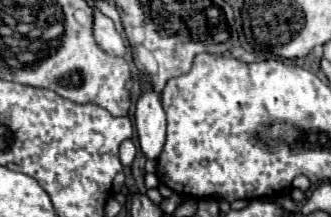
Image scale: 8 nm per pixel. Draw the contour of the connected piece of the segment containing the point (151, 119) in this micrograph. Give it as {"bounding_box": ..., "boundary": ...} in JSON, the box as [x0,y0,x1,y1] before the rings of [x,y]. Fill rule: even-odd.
{"bounding_box":[135,90,165,160],"boundary":[[[147,90],[141,94],[135,108],[135,126],[139,134],[141,152],[149,160],[157,160],[165,144],[165,110],[161,106],[161,94]]]}

